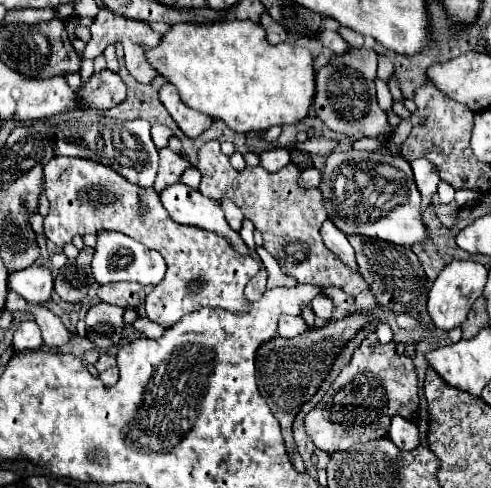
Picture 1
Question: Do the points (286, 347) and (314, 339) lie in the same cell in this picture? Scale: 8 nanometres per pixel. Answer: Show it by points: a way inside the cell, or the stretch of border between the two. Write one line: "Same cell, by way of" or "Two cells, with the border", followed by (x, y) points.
Same cell, by way of (300, 342)

